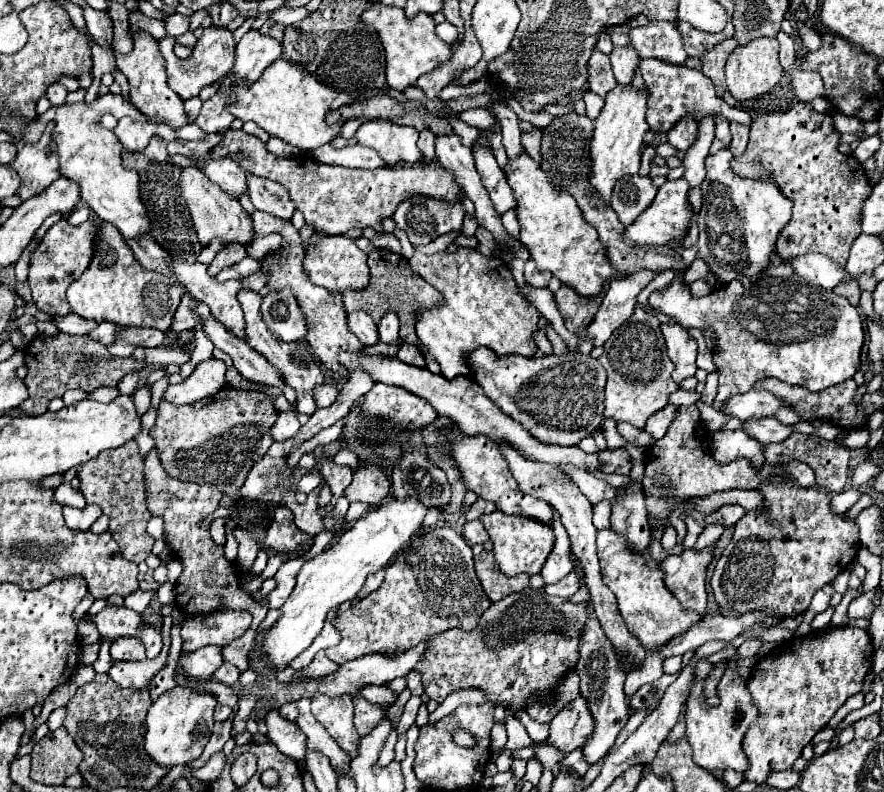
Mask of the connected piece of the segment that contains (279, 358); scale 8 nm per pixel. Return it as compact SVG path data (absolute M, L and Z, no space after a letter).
M240 291L238 293L238 301L244 309L244 321L246 321L246 343L258 351L260 355L264 355L268 359L270 365L274 365L284 383L288 387L292 387L296 391L296 411L298 413L304 413L304 415L312 415L316 411L316 403L314 403L314 389L318 385L324 383L324 373L320 369L320 363L318 363L318 357L314 355L314 351L310 351L310 345L306 341L294 341L294 343L284 343L282 339L278 339L278 335L274 335L266 323L262 321L262 315L260 315L260 303L262 303L262 297L258 293L252 293L252 291Z

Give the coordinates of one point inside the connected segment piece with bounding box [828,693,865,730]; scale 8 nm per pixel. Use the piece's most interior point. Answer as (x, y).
(857, 701)

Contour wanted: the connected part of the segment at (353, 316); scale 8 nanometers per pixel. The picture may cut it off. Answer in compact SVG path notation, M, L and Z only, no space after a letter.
M364 311L348 313L348 329L360 339L364 345L374 345L378 341L378 331L374 319Z

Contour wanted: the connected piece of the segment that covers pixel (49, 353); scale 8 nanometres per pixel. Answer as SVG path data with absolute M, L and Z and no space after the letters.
M38 335L32 343L26 345L24 349L24 359L28 367L26 375L26 387L30 397L18 407L20 413L24 415L42 415L48 409L48 403L54 397L62 397L68 389L84 389L84 391L94 391L98 387L116 387L118 381L130 373L130 371L140 371L146 367L146 361L138 361L134 357L122 359L122 357L112 357L108 355L108 347L92 341L88 337L74 337L74 335L56 335L56 337L46 337Z

